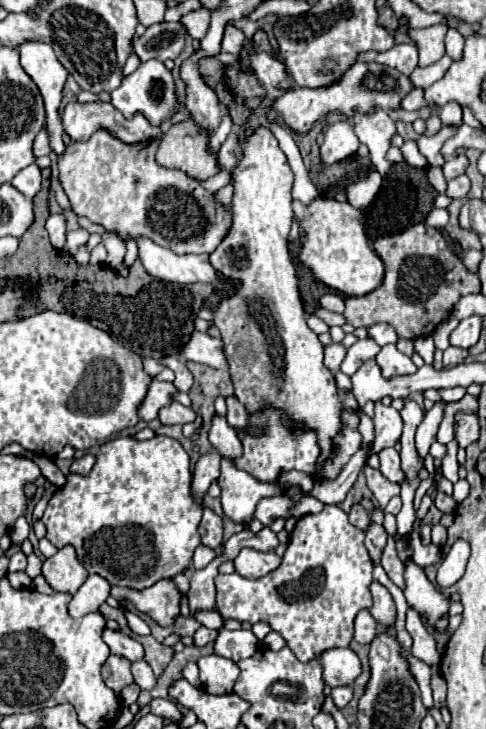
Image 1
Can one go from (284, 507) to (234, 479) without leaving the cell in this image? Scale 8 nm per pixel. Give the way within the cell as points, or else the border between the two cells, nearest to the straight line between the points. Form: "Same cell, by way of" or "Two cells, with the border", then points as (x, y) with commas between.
Two cells, with the border (253, 517), (256, 506), (258, 505), (258, 502), (260, 502), (260, 500), (284, 494)

